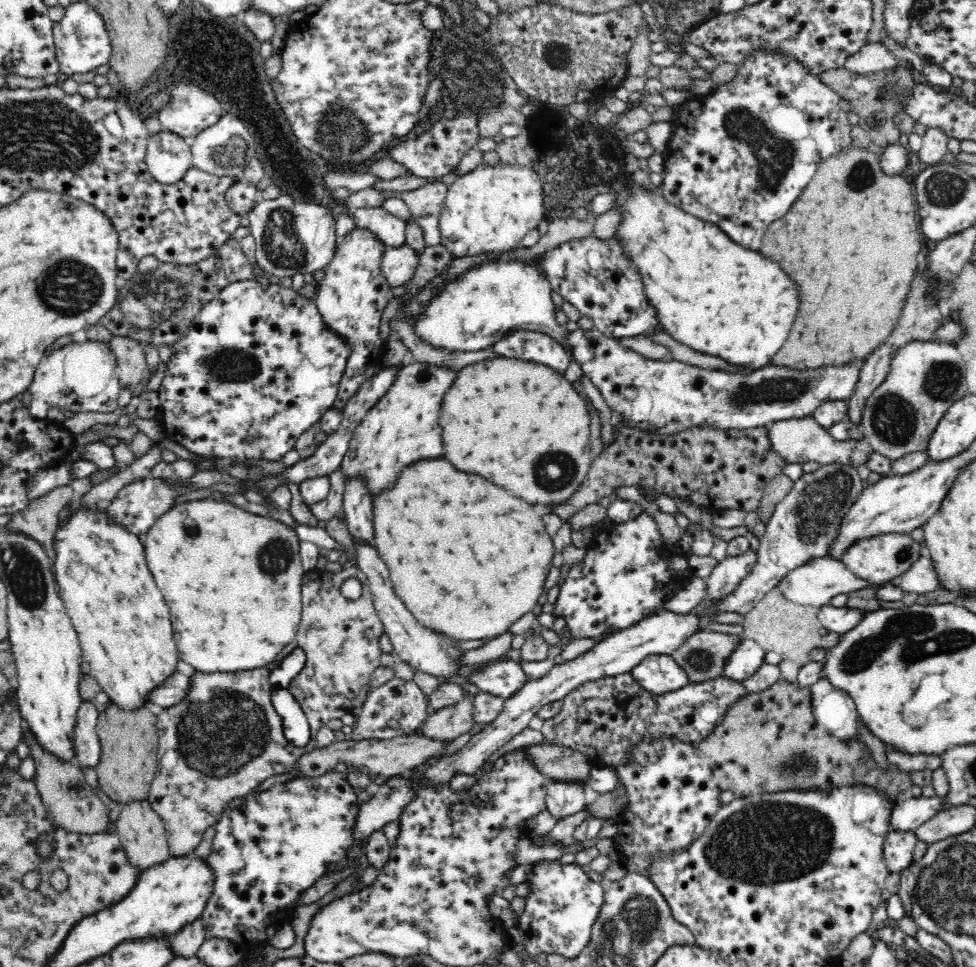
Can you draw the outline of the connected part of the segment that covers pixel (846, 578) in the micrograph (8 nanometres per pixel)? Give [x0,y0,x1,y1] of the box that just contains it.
[776,558,885,608]

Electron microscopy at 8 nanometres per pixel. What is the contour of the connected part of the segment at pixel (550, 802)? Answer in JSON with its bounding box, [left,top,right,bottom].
[545,782,586,822]

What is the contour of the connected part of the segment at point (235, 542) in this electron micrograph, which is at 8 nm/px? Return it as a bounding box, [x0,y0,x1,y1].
[139,498,306,672]

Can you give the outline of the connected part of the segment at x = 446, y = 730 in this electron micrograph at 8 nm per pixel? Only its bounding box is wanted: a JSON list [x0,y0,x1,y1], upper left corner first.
[418,692,475,740]

